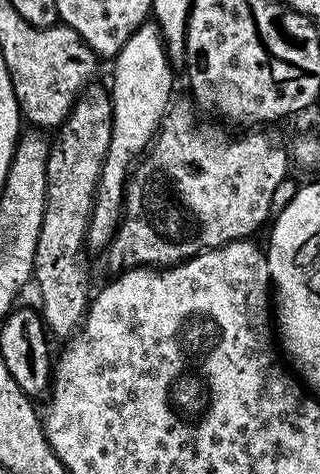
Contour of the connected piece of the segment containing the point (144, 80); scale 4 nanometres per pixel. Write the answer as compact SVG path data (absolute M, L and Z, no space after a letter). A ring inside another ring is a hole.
M144 22L139 25L138 30L121 46L119 53L113 57L115 69L111 72L111 137L109 138L109 150L105 154L105 162L101 170L99 185L95 191L95 205L87 231L86 247L99 252L110 245L111 239L115 236L115 229L119 226L121 213L124 211L123 193L127 191L127 178L133 165L150 148L155 133L159 131L163 117L169 111L167 103L171 100L171 91L175 88L175 76L171 73L173 61L167 54L167 45L163 37L159 35L159 26L154 22Z

